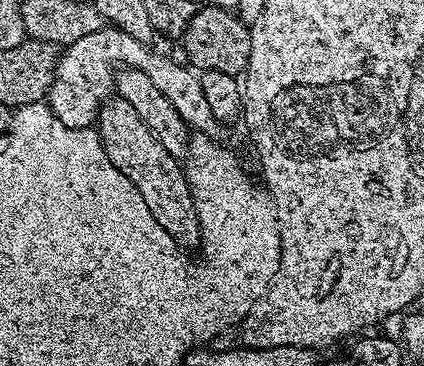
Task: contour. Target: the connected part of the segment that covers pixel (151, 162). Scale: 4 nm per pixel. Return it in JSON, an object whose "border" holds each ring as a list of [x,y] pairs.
{"border":[[[110,97],[101,104],[101,112],[97,114],[95,124],[97,136],[101,139],[107,157],[111,157],[111,165],[143,193],[143,201],[147,209],[151,209],[151,217],[171,233],[171,237],[182,249],[200,248],[201,226],[195,213],[195,201],[191,197],[189,177],[186,168],[159,141],[155,141],[155,133],[143,125],[139,113],[127,105],[120,97]]]}

